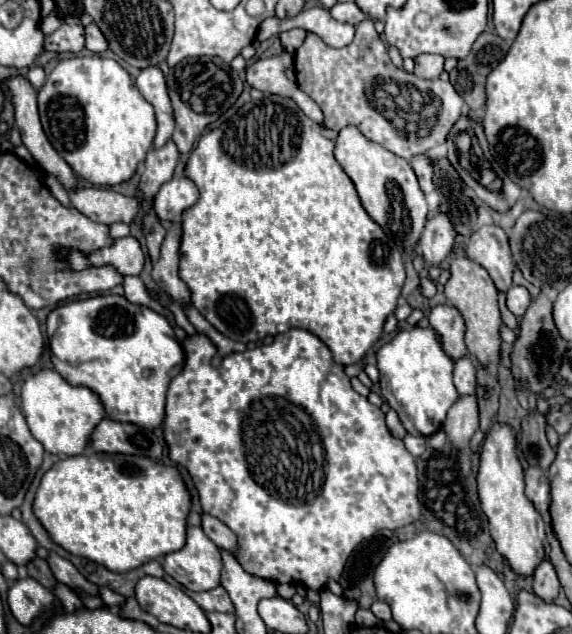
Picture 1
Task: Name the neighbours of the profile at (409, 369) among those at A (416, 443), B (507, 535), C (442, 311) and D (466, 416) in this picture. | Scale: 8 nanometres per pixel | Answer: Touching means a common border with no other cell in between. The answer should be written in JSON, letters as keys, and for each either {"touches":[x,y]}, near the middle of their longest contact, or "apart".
{"A":{"touches":[417,435]},"B":"apart","C":{"touches":[441,342]},"D":{"touches":[448,410]}}

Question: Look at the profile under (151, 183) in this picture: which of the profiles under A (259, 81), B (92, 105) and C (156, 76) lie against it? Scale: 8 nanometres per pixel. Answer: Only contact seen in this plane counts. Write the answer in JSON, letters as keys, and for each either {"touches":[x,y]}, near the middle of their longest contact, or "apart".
{"A":"apart","B":{"touches":[144,158]},"C":{"touches":[161,146]}}

